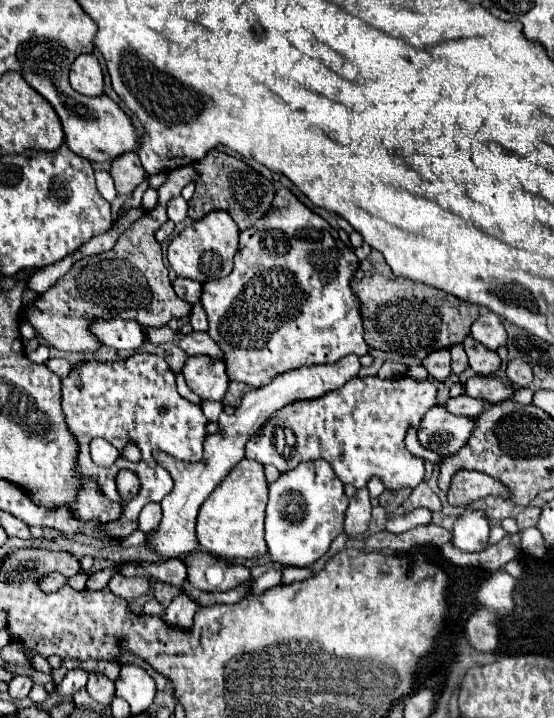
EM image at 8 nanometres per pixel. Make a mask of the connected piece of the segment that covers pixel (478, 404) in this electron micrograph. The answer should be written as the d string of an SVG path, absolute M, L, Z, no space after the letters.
M461 394L459 398L451 398L447 404L447 410L453 414L461 414L461 416L479 416L479 412L483 412L483 408L491 406L491 402L481 400L481 398L471 398L467 394Z

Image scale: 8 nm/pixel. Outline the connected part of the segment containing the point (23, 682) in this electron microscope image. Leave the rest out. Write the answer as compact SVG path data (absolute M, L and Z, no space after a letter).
M15 676L15 678L9 682L9 696L11 696L13 700L23 700L23 698L27 698L27 694L31 692L31 686L33 686L31 678L27 678L27 676Z

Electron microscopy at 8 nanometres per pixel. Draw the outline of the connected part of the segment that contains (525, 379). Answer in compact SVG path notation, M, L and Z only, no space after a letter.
M509 360L505 372L507 372L507 378L513 382L513 386L529 386L533 380L531 366L523 360Z

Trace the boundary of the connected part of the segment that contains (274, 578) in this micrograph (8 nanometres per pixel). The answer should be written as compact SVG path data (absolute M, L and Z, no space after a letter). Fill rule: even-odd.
M267 570L265 574L261 574L255 582L253 582L253 586L251 586L251 590L253 592L265 592L265 590L269 590L269 588L273 588L273 586L279 586L281 584L281 578L283 578L283 574L279 572L279 570Z

